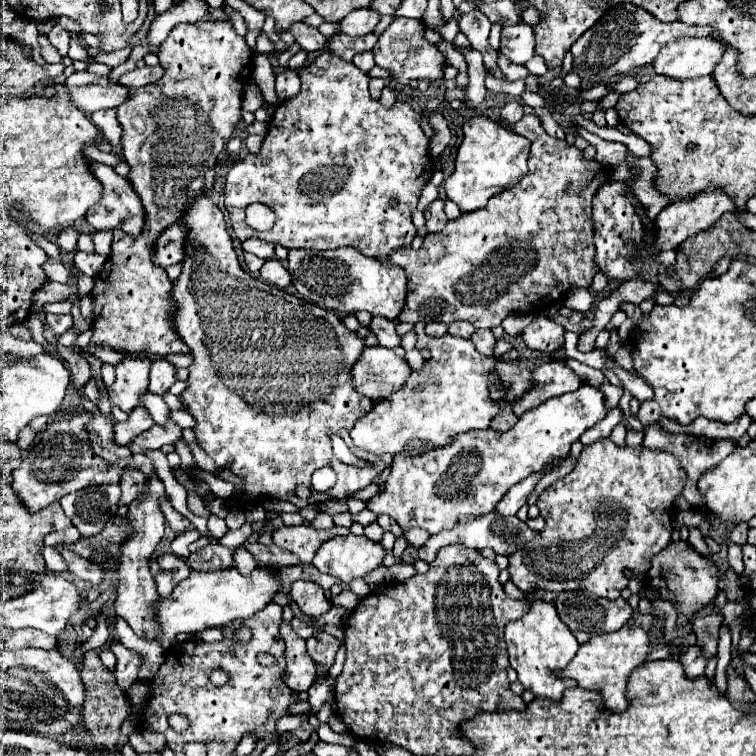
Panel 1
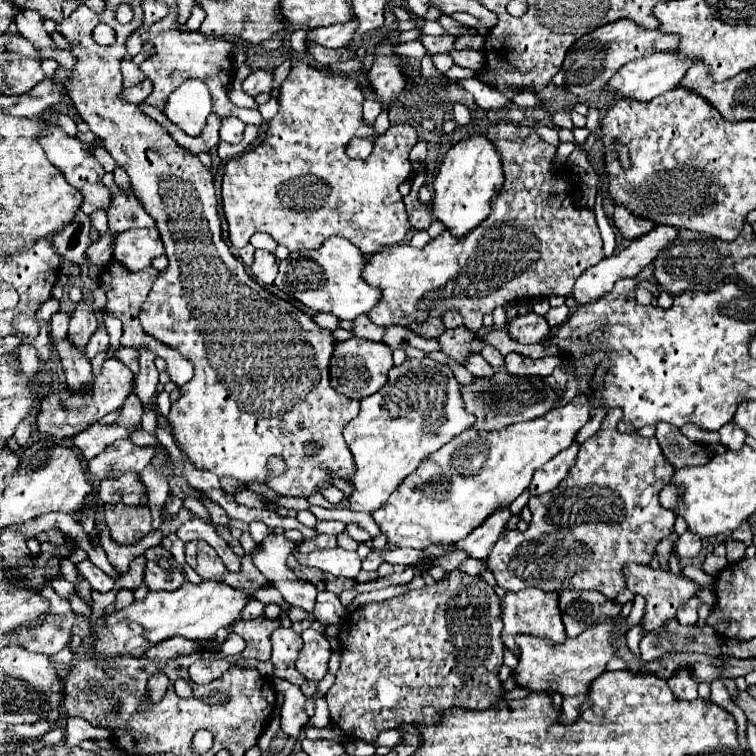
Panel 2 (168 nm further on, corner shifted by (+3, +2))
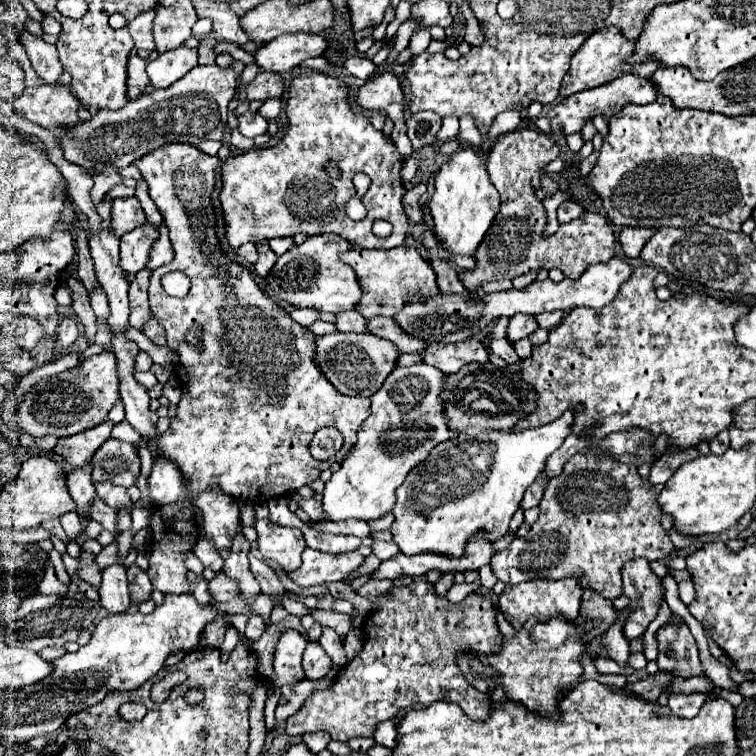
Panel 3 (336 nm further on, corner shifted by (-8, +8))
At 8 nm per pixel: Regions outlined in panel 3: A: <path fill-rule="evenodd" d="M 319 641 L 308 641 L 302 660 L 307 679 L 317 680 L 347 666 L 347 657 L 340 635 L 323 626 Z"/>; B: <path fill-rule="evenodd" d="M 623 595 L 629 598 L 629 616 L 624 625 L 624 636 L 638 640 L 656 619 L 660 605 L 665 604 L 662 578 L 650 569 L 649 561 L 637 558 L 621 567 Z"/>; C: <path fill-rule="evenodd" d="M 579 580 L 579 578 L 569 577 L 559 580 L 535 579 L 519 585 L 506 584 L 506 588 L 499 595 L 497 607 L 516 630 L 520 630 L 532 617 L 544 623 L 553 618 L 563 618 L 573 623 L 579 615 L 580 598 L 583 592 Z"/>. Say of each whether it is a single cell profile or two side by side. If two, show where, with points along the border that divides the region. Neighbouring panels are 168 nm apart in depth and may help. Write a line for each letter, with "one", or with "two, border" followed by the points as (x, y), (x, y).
A: two, border (319, 641), (319, 644), (331, 659), (333, 670)
B: one
C: one

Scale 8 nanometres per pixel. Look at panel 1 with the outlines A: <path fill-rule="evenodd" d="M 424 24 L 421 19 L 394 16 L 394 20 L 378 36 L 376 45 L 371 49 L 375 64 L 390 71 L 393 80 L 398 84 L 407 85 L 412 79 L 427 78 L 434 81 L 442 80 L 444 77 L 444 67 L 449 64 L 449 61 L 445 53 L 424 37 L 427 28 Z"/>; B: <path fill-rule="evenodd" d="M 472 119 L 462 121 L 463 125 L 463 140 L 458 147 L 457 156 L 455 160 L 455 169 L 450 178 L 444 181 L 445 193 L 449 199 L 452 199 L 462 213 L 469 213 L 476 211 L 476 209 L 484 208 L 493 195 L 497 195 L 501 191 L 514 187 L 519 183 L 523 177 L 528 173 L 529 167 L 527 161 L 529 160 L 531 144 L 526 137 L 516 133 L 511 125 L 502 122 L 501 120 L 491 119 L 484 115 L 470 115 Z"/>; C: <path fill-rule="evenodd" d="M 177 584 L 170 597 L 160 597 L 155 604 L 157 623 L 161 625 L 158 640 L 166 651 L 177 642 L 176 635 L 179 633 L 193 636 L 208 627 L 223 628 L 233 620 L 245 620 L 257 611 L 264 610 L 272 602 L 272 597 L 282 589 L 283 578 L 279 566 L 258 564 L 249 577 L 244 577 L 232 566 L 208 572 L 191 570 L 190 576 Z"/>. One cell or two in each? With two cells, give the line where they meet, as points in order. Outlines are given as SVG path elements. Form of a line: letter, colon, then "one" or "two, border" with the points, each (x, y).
A: one
B: one
C: one

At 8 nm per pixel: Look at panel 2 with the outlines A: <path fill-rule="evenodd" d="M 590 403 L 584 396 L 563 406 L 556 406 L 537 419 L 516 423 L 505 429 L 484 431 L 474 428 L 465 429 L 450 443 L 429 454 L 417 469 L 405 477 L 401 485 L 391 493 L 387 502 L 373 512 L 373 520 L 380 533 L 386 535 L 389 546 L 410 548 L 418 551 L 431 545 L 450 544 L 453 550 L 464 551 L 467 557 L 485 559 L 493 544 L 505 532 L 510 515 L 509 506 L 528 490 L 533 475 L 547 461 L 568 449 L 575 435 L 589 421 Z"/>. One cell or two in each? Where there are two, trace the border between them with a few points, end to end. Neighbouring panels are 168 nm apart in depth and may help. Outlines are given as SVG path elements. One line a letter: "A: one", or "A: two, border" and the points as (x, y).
A: two, border (507, 508), (496, 510), (467, 536), (460, 538), (451, 545)

